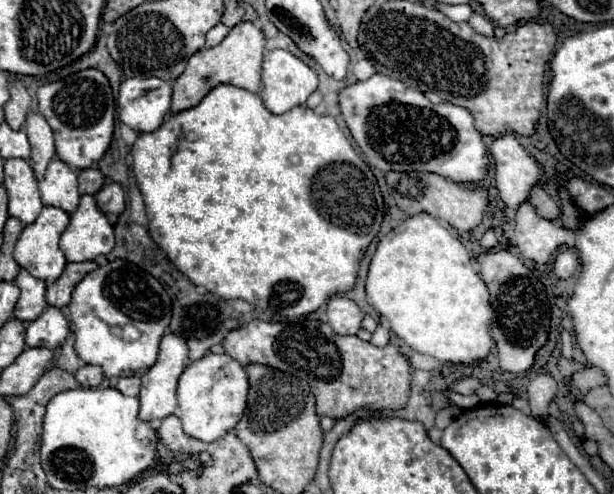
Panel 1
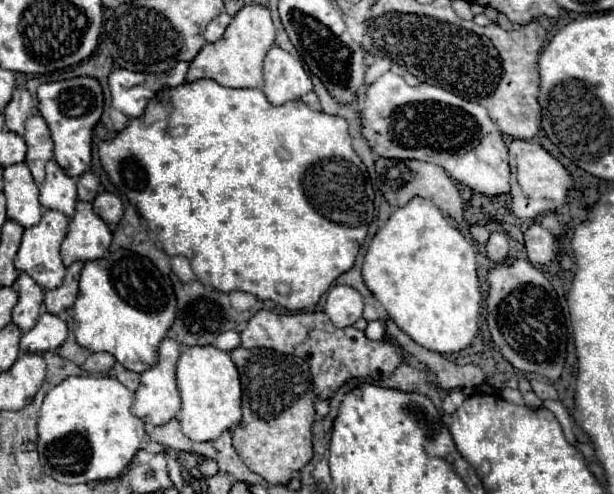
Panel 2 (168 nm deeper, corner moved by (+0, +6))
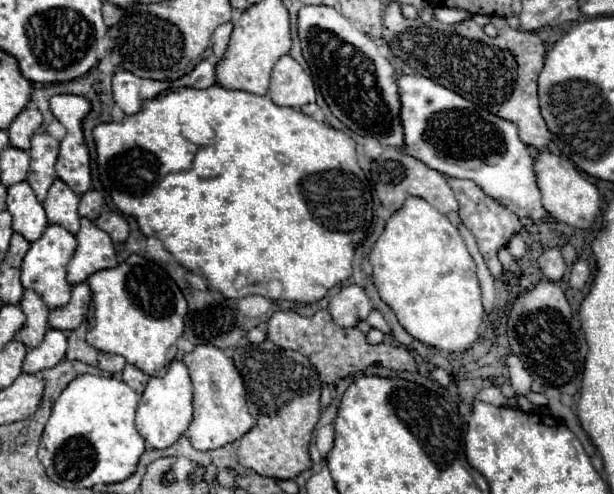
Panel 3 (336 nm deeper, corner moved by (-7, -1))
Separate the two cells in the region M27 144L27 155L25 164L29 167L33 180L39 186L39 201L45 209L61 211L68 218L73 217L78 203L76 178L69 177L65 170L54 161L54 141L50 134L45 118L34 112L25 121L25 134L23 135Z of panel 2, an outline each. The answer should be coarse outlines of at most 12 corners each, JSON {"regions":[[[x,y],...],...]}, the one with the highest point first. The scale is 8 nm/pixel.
{"regions":[[[45,118],[25,121],[25,164],[38,186],[45,164],[54,158],[54,141]],[[54,158],[45,164],[39,186],[43,208],[73,217],[76,178]]]}

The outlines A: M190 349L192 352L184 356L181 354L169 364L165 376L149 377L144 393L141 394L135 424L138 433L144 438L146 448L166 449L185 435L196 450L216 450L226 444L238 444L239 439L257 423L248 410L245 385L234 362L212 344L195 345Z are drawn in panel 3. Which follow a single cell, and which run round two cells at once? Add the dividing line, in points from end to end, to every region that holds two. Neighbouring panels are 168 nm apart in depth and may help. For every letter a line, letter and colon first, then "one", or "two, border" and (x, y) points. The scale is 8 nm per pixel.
A: two, border (180, 357), (180, 360), (187, 367), (192, 387), (192, 419), (185, 434)

